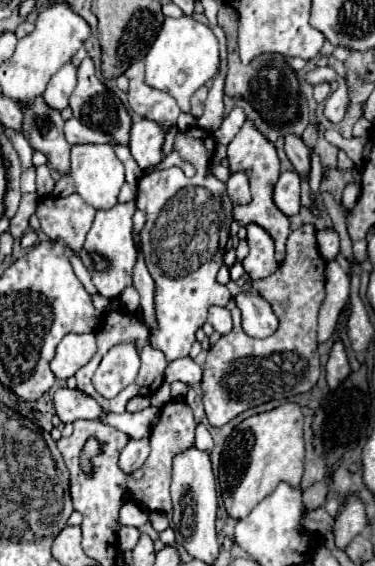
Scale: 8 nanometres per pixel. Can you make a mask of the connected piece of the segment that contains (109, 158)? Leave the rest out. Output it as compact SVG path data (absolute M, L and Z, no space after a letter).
M73 145L71 147L71 173L63 175L55 184L55 195L79 193L95 209L111 209L117 203L117 193L125 183L123 163L117 159L111 145Z

